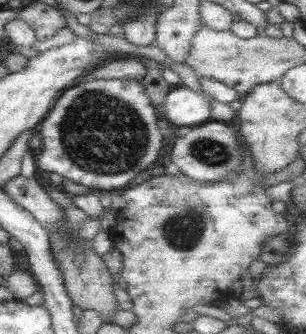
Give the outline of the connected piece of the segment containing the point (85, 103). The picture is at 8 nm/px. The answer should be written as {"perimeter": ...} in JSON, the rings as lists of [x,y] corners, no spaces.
{"perimeter":[[[101,79],[66,89],[35,130],[41,138],[40,149],[34,155],[37,170],[44,175],[58,174],[90,191],[92,188],[100,191],[122,189],[150,164],[159,164],[157,158],[164,138],[156,114],[145,87],[136,80]]]}

